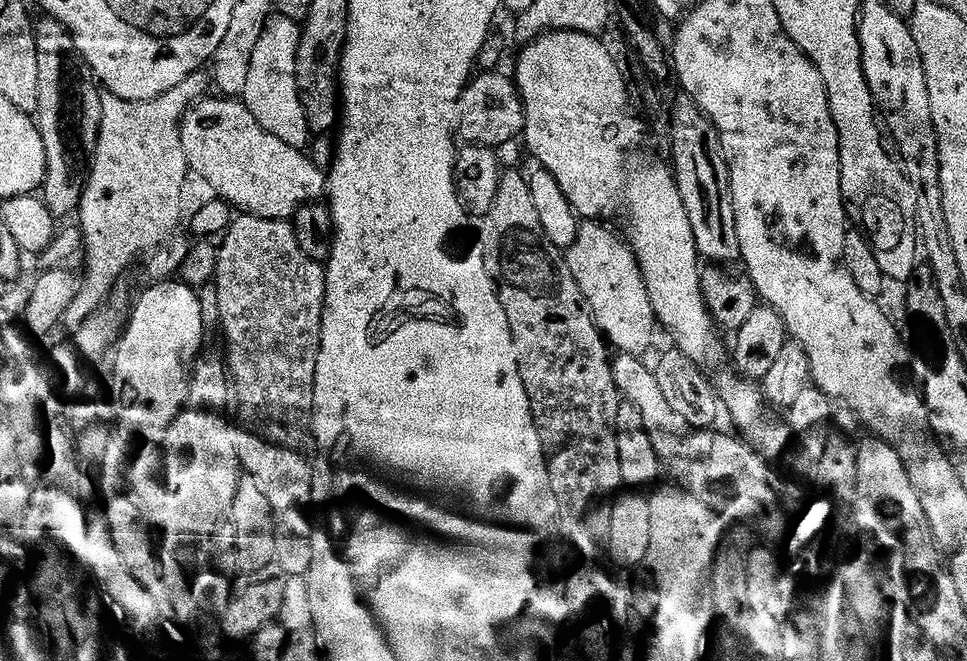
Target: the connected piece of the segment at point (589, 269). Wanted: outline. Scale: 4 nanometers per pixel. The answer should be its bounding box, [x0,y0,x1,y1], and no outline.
[566,222,658,357]

